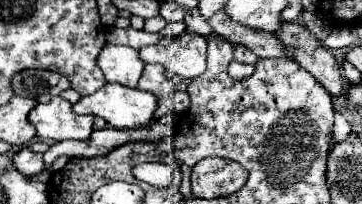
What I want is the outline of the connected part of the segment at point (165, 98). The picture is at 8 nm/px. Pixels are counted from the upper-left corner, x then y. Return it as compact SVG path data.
M147 64L143 70L143 76L139 80L139 90L151 92L157 98L157 110L153 118L161 118L173 112L173 82L167 78L163 66L155 66L155 64Z

